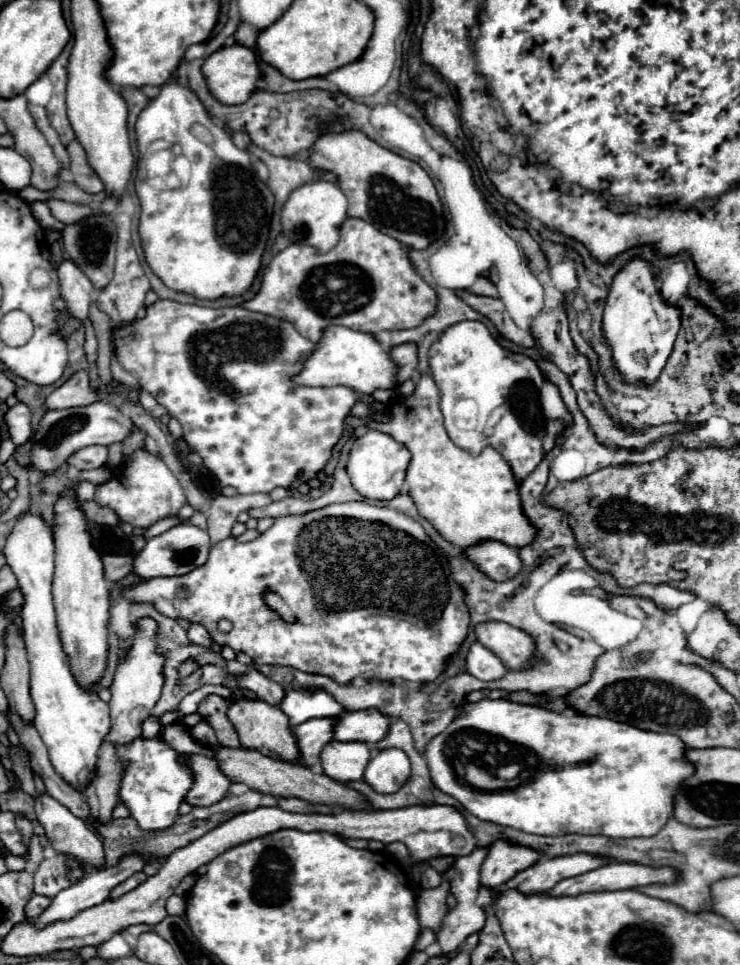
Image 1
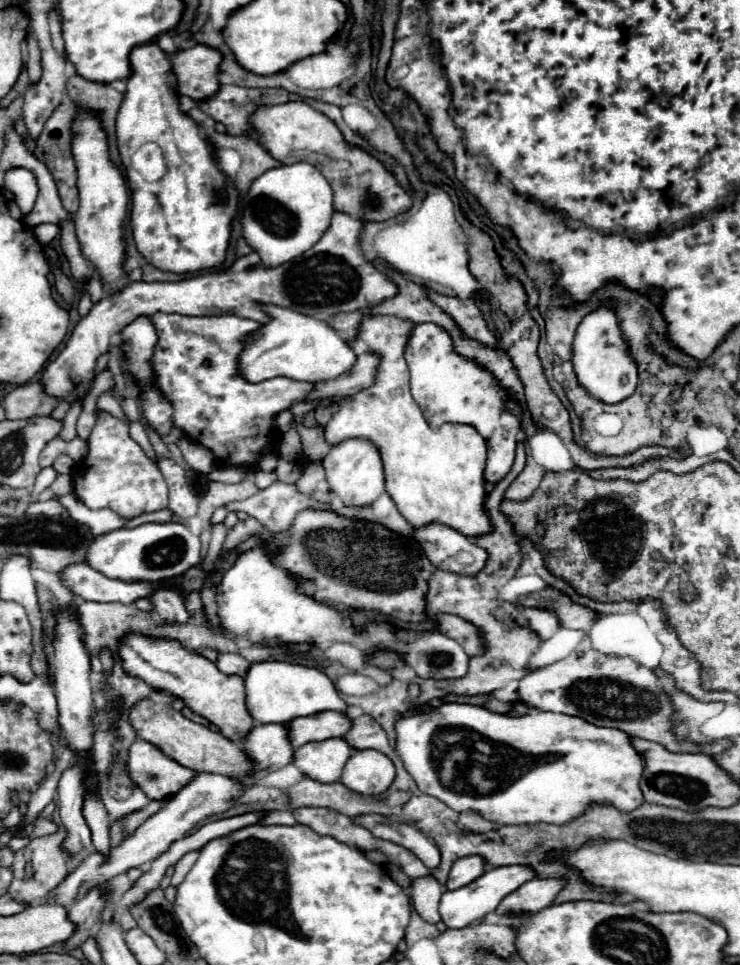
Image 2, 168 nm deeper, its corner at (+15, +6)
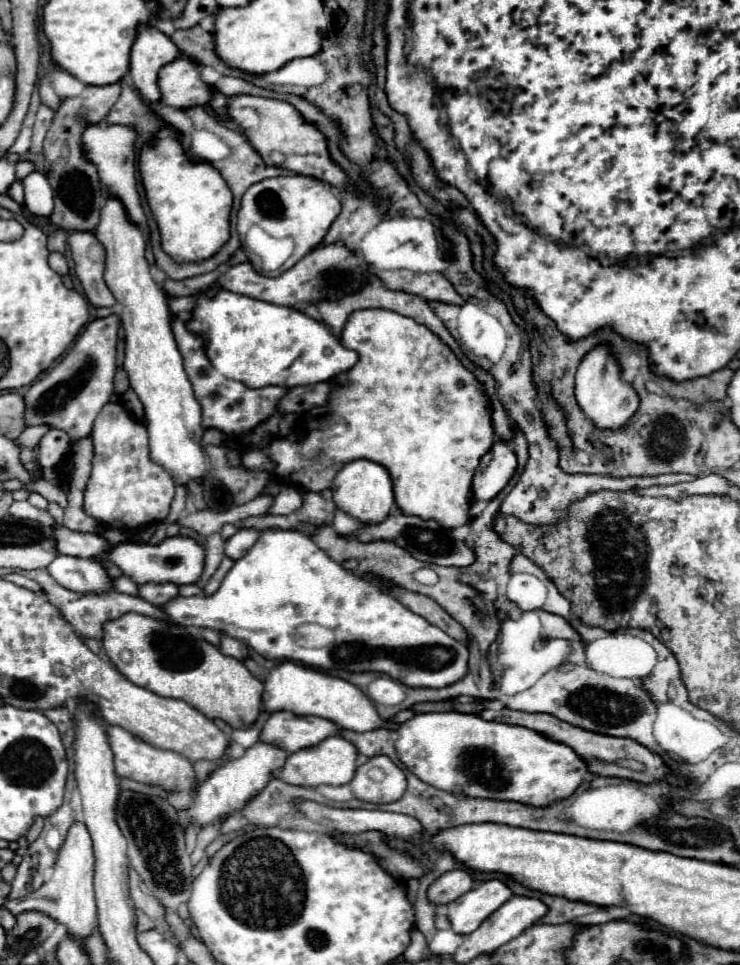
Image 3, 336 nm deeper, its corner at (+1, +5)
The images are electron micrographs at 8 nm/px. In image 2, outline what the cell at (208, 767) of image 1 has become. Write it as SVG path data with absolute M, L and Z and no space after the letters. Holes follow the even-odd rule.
M144 740L132 742L126 758L126 770L130 780L150 800L168 800L196 776L194 770L180 766L176 760L168 758Z

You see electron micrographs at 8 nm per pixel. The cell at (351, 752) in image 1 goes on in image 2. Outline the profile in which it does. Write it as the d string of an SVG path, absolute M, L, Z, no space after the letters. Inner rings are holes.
M328 738L322 742L308 742L294 750L292 764L316 782L338 782L352 748L344 738Z

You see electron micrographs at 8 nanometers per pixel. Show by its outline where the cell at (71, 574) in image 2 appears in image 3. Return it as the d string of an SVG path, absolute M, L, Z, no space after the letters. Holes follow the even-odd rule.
M58 555L54 563L50 563L48 573L66 589L76 593L96 593L104 595L114 589L114 577L106 573L102 563L90 559L78 559L70 555Z

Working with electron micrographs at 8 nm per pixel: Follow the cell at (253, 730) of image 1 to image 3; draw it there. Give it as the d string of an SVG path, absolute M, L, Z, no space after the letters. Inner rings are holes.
M122 615L122 619L114 619L114 623L106 623L106 635L102 639L102 647L110 661L116 665L116 669L130 679L132 683L150 689L152 693L160 697L172 697L172 699L182 699L190 707L198 709L202 715L208 719L222 719L234 729L250 729L260 711L262 711L262 691L264 685L260 679L256 679L244 663L226 657L220 653L218 647L210 645L204 639L192 637L184 627L168 623L168 621L158 621L150 619L146 615Z

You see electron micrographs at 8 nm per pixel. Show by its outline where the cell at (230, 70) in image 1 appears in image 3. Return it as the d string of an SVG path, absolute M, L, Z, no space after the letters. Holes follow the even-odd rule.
M184 55L162 67L158 85L162 93L162 103L180 109L208 105L214 93L214 87L202 81L196 63Z

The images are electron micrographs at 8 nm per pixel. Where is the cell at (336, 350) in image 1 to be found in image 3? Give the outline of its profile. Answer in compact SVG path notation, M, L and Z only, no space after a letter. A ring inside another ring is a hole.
M222 289L216 297L200 295L192 313L194 317L188 329L206 339L206 353L212 367L224 377L252 389L268 385L292 389L332 381L358 363L358 353L346 349L328 325L294 307L282 307Z

